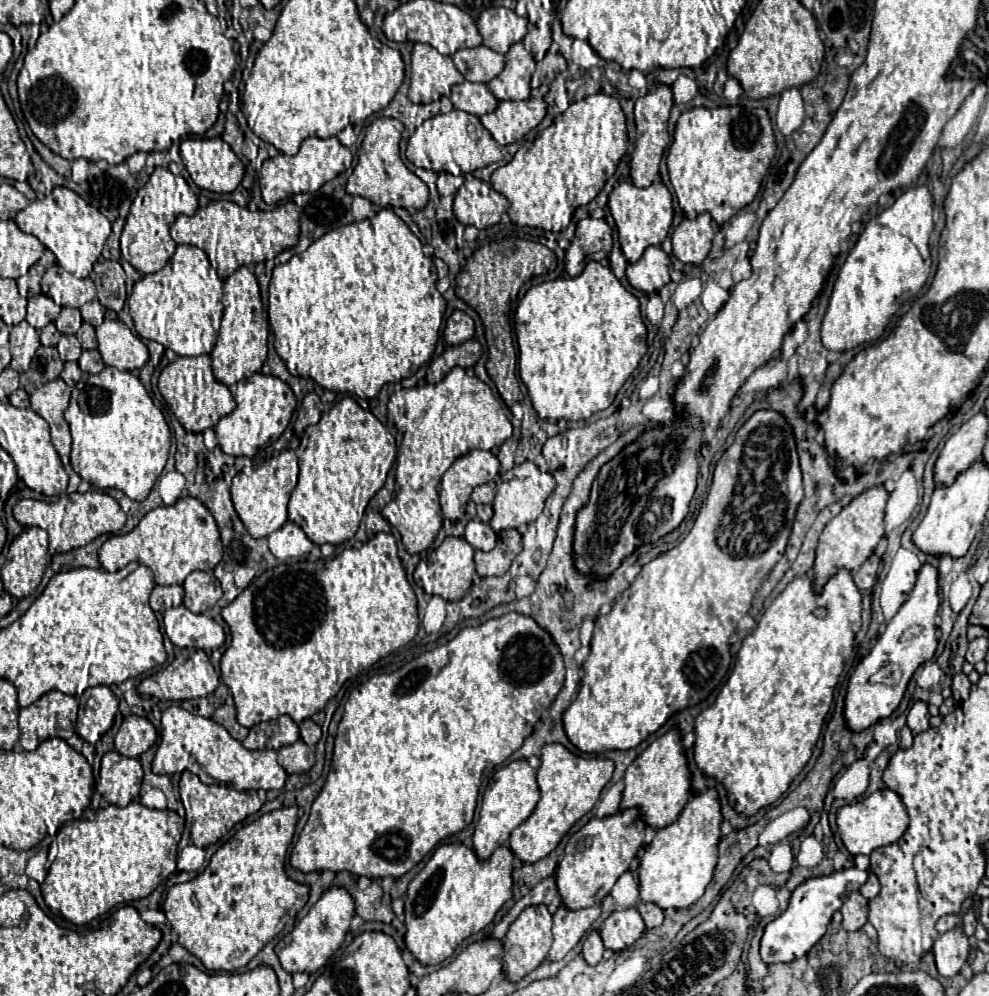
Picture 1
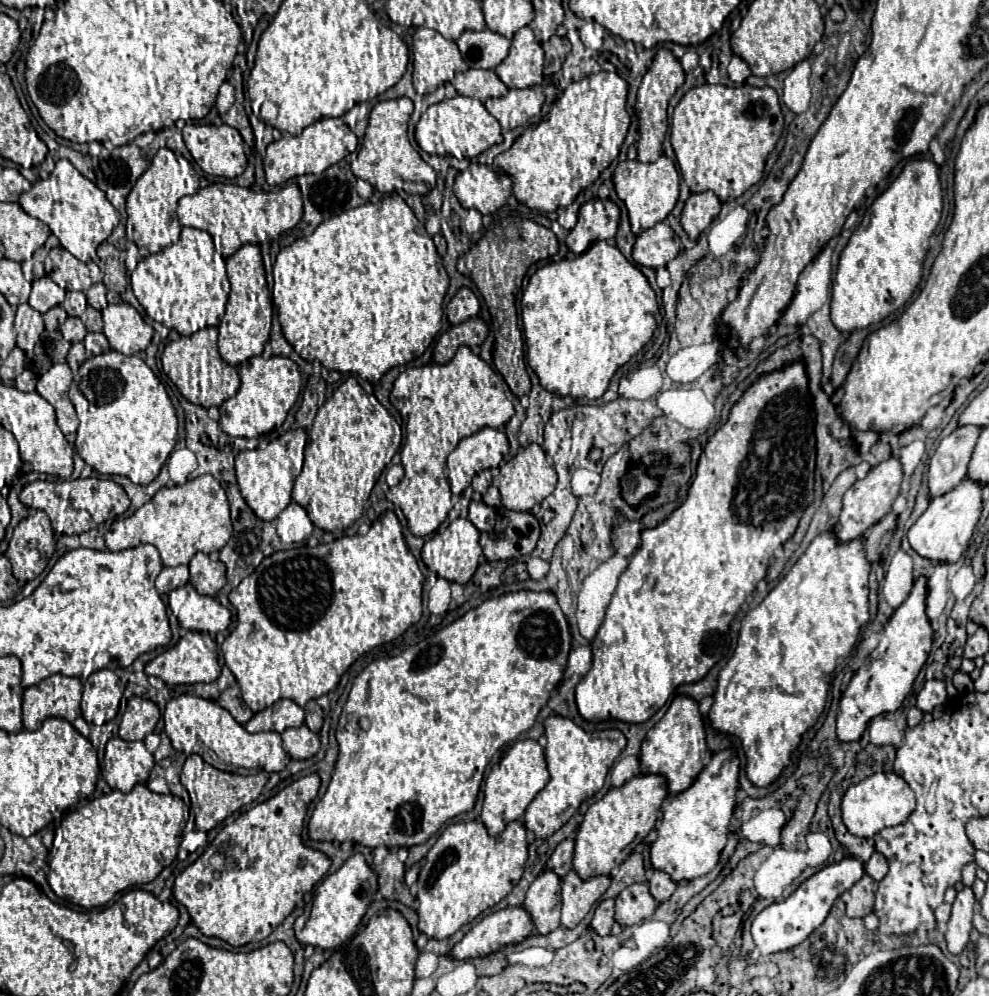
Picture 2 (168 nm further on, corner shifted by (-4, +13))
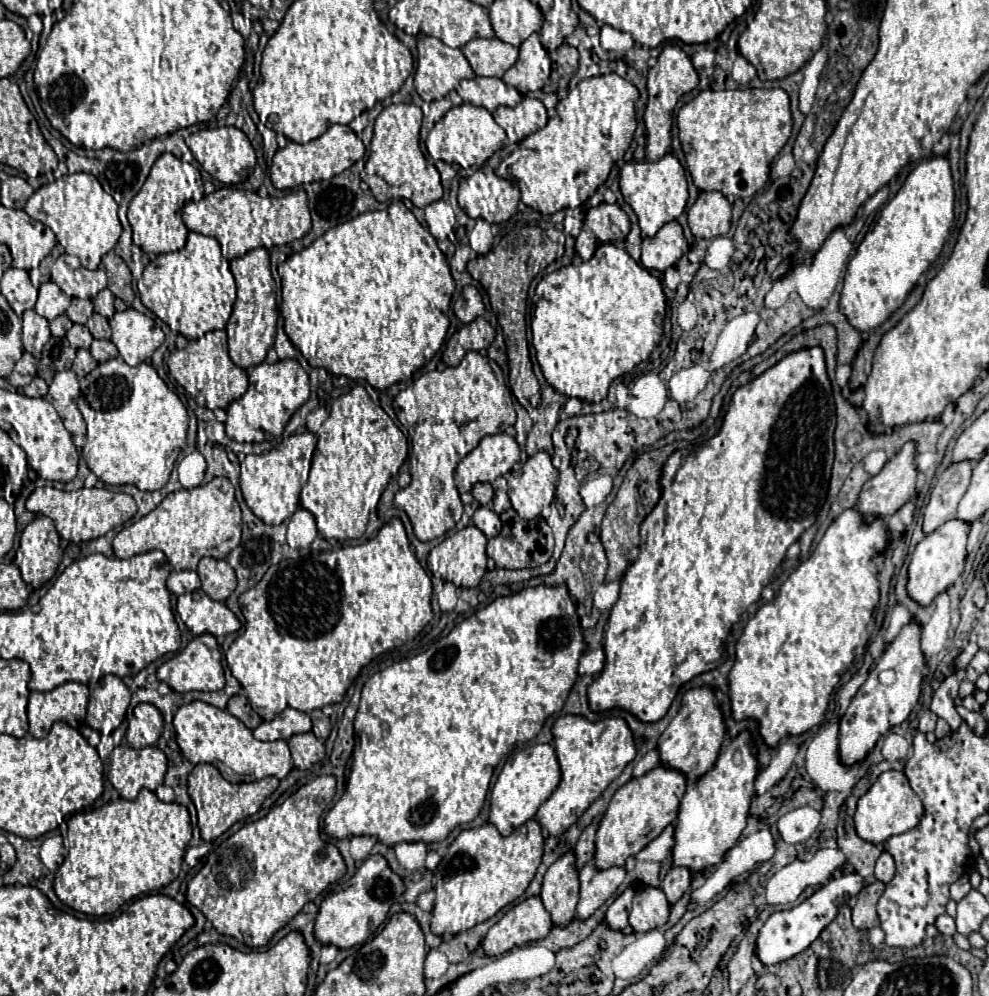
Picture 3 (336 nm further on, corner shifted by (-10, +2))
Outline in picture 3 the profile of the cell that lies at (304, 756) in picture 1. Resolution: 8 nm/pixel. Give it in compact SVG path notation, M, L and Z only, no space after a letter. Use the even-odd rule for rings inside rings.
M300 733L288 739L294 767L298 769L310 769L314 763L324 759L324 745L310 733Z

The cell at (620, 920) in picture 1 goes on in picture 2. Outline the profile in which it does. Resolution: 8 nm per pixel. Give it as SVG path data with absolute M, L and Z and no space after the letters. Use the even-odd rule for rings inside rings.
M638 882L624 888L616 898L616 922L620 926L632 926L650 918L658 902L652 898L648 884Z

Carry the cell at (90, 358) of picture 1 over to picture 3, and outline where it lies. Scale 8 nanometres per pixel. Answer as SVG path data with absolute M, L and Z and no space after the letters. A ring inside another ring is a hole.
M100 339L92 341L90 353L92 353L92 357L94 357L98 363L104 363L104 361L108 361L108 359L118 357L118 349L116 349L116 345L114 345L112 341L100 341Z

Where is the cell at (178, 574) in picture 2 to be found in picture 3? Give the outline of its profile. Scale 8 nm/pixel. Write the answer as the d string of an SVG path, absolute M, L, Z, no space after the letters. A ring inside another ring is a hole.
M172 571L166 583L168 591L174 595L182 595L182 593L192 593L200 587L200 579L196 571Z

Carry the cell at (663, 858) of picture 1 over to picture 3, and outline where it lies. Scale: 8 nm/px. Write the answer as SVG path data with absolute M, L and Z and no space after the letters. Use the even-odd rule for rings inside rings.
M746 731L734 737L724 753L720 753L716 765L686 789L674 823L672 863L676 867L686 867L692 873L704 873L706 867L722 861L724 853L738 841L746 827L748 807L754 797L754 779L758 775L758 763L750 751L755 745L750 741L748 747L748 739L750 735Z

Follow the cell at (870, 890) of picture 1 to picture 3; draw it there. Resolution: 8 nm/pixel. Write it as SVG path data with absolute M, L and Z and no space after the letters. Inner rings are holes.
M882 853L880 859L876 861L876 879L882 881L882 883L890 883L892 877L894 877L894 873L896 873L894 859L888 853Z

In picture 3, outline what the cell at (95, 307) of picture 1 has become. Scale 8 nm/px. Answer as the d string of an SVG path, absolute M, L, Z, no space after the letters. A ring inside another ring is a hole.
M104 289L104 291L100 291L94 299L92 299L92 303L94 303L94 311L96 313L100 313L102 317L112 317L114 315L114 295L108 291L108 289Z

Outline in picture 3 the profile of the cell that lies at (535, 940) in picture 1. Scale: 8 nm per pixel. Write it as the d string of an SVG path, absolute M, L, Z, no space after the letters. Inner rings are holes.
M572 853L562 855L544 875L540 899L556 927L566 927L576 915L578 873L572 867Z

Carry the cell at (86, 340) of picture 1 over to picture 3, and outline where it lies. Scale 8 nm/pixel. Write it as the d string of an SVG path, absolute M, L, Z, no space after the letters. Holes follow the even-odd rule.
M94 313L92 319L88 319L86 327L90 329L90 333L92 333L94 339L110 339L110 325L108 325L106 317Z

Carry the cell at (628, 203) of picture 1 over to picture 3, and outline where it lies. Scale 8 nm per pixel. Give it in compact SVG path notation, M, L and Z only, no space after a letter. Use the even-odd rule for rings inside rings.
M672 153L664 155L658 163L648 161L626 163L620 171L620 191L624 195L624 201L634 209L638 217L642 237L654 237L666 223L678 219L688 201L684 167Z

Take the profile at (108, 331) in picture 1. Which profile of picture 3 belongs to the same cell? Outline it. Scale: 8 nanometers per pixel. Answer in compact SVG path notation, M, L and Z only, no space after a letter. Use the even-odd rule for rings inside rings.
M126 309L122 313L114 313L110 319L112 343L118 347L120 357L128 365L144 363L152 357L152 353L164 343L162 329L154 323L154 319L138 313L136 309Z

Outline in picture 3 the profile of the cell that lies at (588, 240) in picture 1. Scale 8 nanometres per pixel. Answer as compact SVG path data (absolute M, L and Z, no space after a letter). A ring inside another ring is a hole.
M600 203L588 209L584 227L576 237L576 253L582 261L588 261L594 251L604 243L622 243L630 233L628 215L618 205Z

